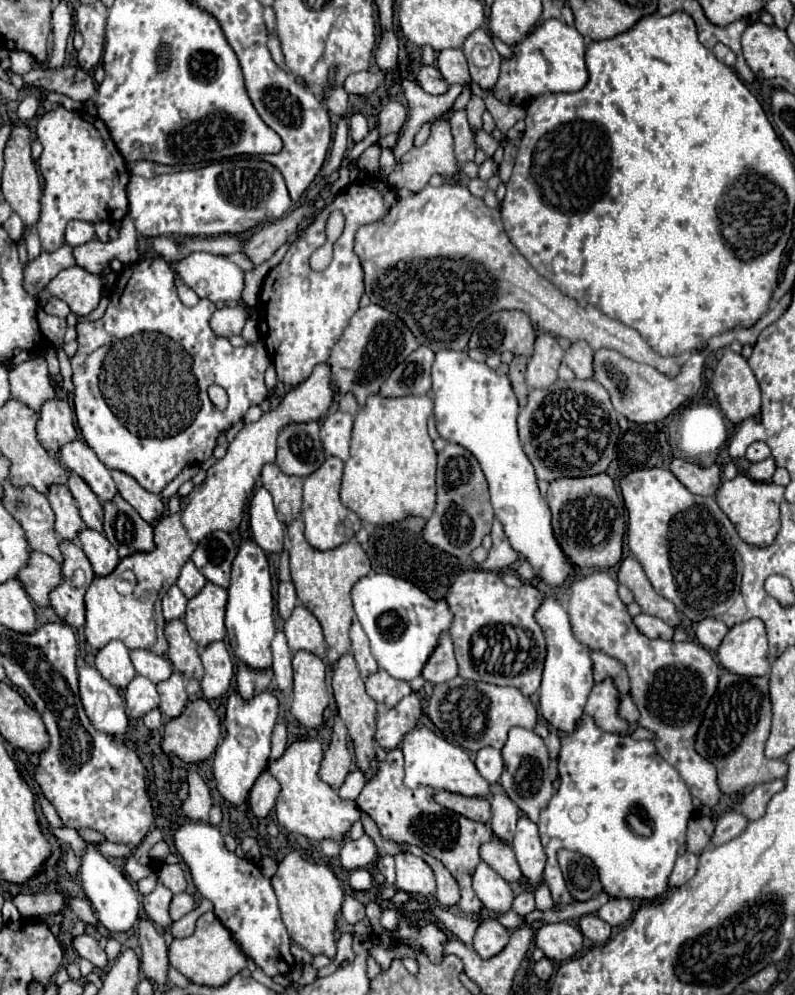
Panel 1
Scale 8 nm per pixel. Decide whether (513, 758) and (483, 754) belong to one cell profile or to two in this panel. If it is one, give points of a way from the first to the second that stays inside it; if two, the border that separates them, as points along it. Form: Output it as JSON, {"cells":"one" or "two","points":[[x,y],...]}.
{"cells":"two","points":[[498,787],[500,777],[502,776],[504,770],[504,760],[502,757],[501,750]]}

